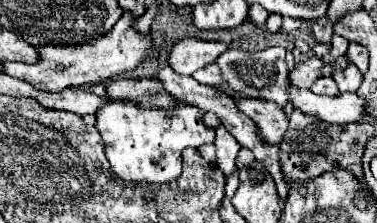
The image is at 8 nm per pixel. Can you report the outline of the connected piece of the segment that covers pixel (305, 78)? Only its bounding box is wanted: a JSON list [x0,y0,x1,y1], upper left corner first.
[290,57,324,89]

